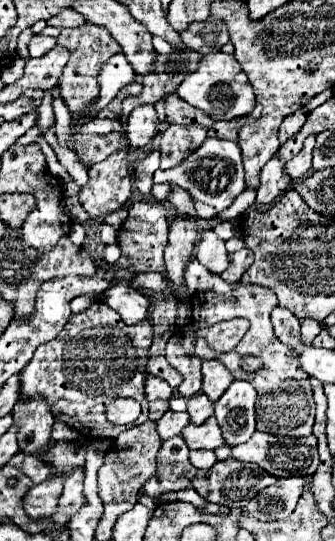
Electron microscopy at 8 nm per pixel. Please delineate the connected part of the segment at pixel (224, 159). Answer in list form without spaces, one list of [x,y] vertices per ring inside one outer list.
[[[208,137],[196,151],[192,151],[176,167],[166,169],[166,171],[158,169],[154,173],[154,183],[164,183],[164,181],[186,189],[196,201],[204,201],[204,203],[216,207],[216,211],[224,211],[246,189],[244,169],[242,169],[242,159],[240,159],[240,147],[234,141]]]

